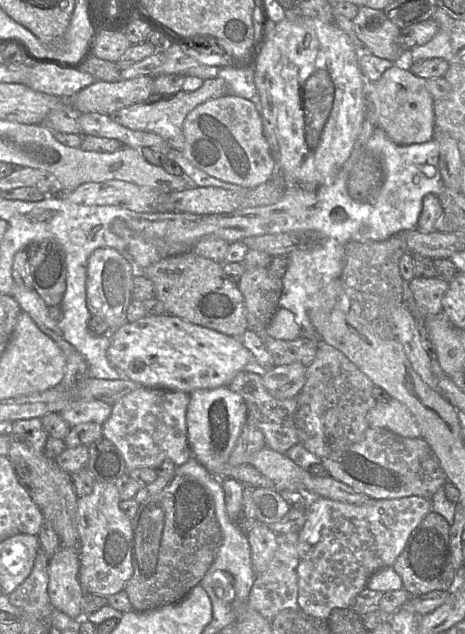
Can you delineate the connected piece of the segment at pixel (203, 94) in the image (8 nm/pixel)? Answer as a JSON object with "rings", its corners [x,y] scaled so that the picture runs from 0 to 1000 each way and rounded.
{"rings":[[[473,121],[439,126],[434,136],[419,144],[394,142],[368,148],[327,148],[316,158],[245,175],[234,185],[256,197],[282,205],[323,207],[344,213],[370,235],[389,238],[396,232],[394,191],[402,180],[439,161],[492,148],[492,134]]]}

